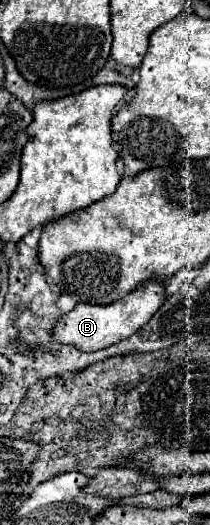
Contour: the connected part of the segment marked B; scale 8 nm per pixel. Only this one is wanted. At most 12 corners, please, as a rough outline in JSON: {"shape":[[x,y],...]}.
{"shape":[[145,283],[113,307],[63,315],[53,341],[99,351],[131,337],[165,301]]}

